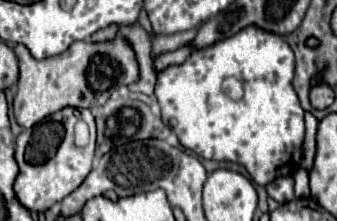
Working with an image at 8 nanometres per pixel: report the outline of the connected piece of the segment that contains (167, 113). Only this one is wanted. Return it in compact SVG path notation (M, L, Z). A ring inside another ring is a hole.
M245 28L243 32L205 48L203 52L191 52L189 58L179 66L169 66L157 76L155 96L161 104L161 118L177 134L179 142L195 152L199 158L207 160L227 160L237 162L247 168L251 178L267 186L277 176L289 176L299 170L301 164L301 144L305 134L303 108L291 86L293 80L293 52L285 38L271 36L271 32L259 32L255 28ZM225 78L237 78L243 84L243 98L231 100L223 94L221 82Z

